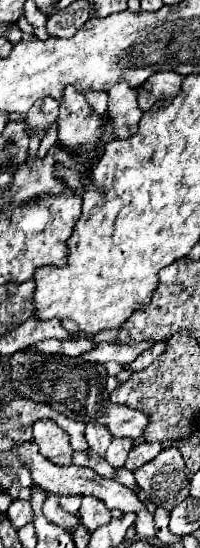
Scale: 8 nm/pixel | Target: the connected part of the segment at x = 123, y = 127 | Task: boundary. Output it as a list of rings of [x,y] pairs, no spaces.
[[[126,82],[114,84],[108,92],[108,118],[112,122],[112,132],[118,140],[126,140],[136,134],[142,112],[138,108],[140,88],[130,88]]]

